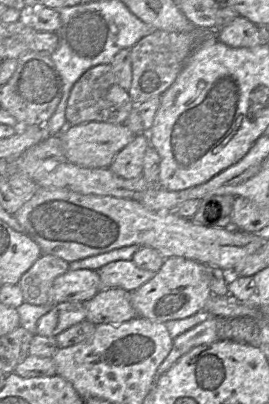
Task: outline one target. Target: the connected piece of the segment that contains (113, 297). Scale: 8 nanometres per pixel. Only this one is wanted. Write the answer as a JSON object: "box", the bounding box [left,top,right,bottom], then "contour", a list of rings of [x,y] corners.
{"box":[84,288,137,325],"contour":[[[106,288],[84,302],[86,320],[95,325],[121,324],[137,316],[130,293],[121,288]]]}

